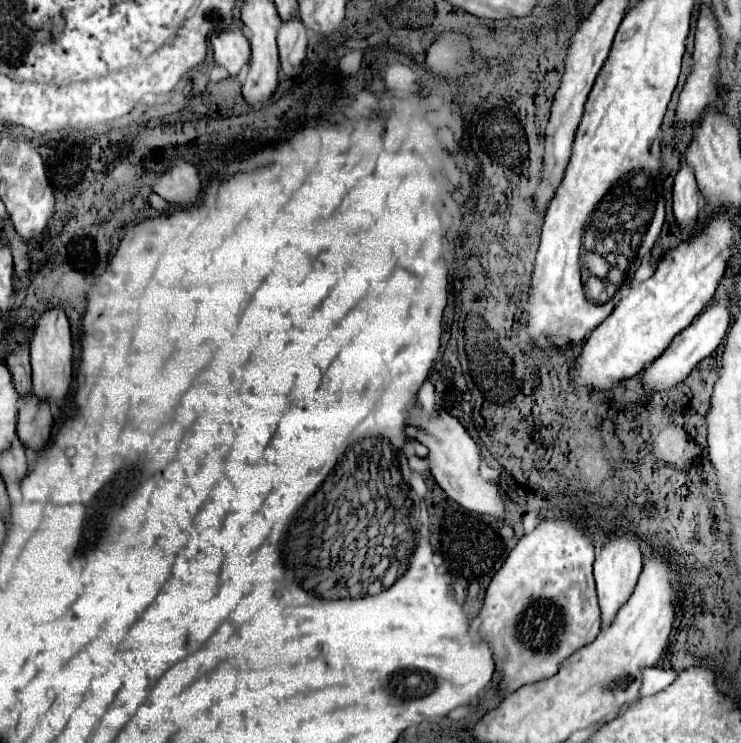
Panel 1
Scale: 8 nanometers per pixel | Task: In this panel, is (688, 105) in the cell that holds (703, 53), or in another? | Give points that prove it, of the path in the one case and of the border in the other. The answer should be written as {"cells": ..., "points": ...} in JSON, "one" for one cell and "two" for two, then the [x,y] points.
{"cells":"one","points":[[695,79]]}

